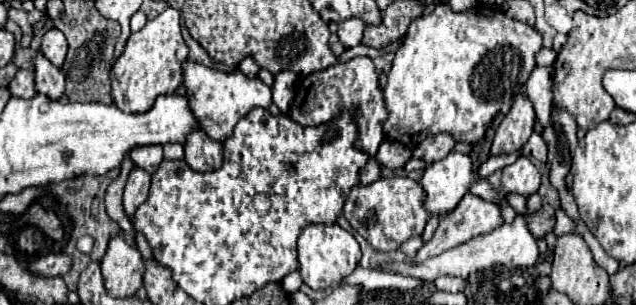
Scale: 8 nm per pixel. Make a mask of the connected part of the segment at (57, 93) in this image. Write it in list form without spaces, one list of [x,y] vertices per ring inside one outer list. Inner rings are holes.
[[[43,54],[35,58],[35,88],[51,100],[59,100],[65,94],[65,76]]]

